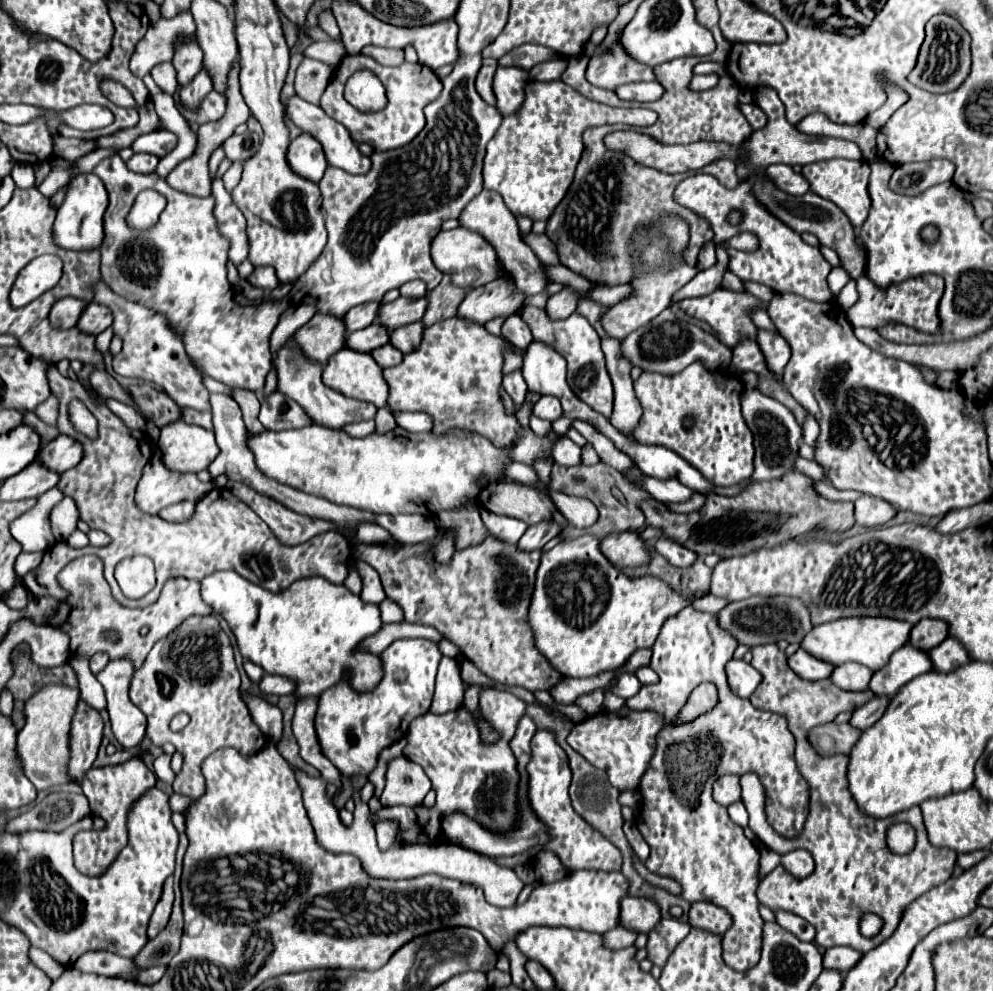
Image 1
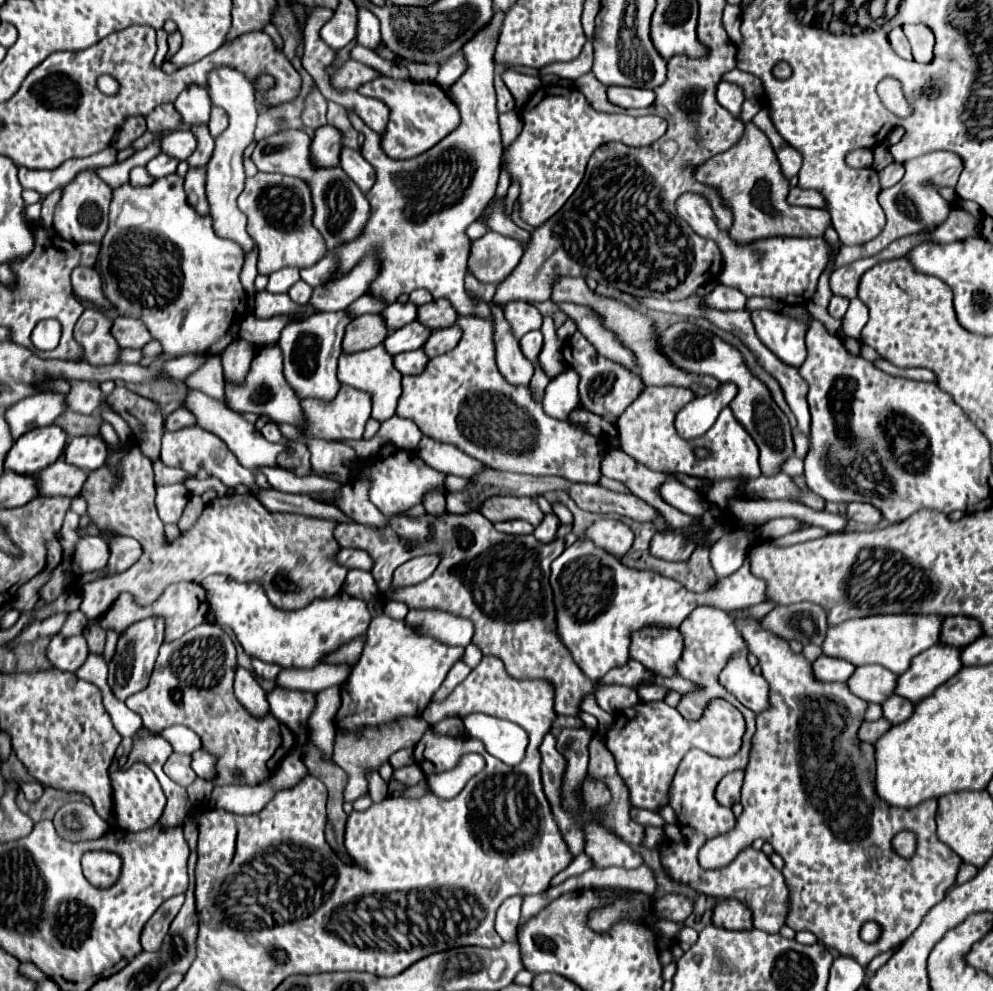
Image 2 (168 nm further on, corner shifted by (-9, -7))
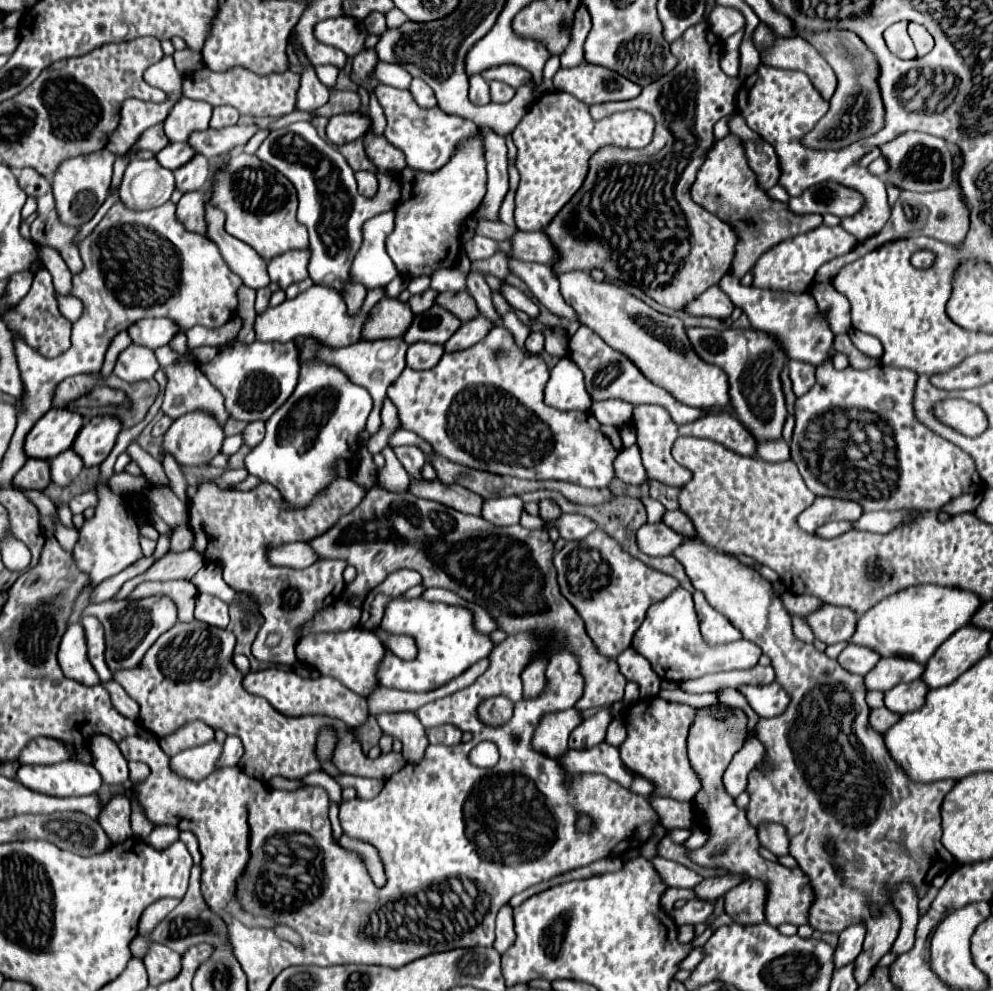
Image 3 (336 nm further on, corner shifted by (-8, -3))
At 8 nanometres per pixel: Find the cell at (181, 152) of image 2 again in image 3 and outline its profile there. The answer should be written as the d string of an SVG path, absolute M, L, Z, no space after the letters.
M231 125L223 129L207 129L201 133L193 133L189 137L189 143L193 143L193 147L197 147L197 151L207 159L213 159L243 147L257 131L257 125Z

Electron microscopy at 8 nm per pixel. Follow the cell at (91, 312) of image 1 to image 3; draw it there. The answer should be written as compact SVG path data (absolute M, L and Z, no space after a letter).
M141 319L133 327L127 329L135 345L143 345L149 349L157 349L167 345L177 333L179 325L171 319Z

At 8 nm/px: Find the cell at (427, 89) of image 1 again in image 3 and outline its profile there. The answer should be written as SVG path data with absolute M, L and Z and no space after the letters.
M379 85L375 89L375 95L387 117L385 139L405 153L407 165L415 171L433 173L433 171L441 169L451 159L451 155L457 151L457 147L465 139L471 139L473 133L477 131L477 125L469 119L461 119L457 115L447 115L439 107L433 107L433 109L417 107L413 95L407 89Z

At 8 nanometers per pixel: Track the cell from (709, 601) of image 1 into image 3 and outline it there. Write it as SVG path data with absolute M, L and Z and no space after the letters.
M783 593L781 595L783 603L785 603L785 609L791 613L791 615L809 615L809 611L813 613L817 607L823 607L823 601L815 595L791 595L791 593Z

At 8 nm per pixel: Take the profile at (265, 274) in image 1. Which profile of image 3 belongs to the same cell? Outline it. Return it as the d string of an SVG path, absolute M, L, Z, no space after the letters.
M293 249L293 251L287 251L285 255L271 259L271 263L269 263L271 281L281 285L283 289L287 289L289 285L307 279L309 277L309 273L307 273L309 259L311 259L311 249L301 249L301 251Z

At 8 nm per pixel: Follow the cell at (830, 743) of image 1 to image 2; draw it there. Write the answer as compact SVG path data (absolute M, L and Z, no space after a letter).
M878 719L874 723L862 723L858 729L858 741L860 743L876 743L882 733L886 733L890 725L884 723L884 719Z

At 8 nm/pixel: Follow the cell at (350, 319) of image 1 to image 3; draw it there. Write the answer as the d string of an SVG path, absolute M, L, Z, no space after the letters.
M427 289L427 291L421 293L421 295L413 295L413 297L409 299L409 305L413 307L413 313L421 313L421 311L427 311L429 307L433 307L437 295L439 295L439 293L433 291L433 289Z

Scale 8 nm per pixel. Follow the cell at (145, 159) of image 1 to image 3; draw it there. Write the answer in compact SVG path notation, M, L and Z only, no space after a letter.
M169 143L165 149L161 149L155 157L165 169L179 169L185 163L189 163L195 157L195 149L189 143Z

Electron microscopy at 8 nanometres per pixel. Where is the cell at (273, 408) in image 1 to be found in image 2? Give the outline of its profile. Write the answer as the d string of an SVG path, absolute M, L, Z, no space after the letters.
M270 421L270 423L266 423L266 425L262 427L262 435L264 435L268 441L272 441L272 443L282 441L282 431L280 431L278 423L274 423L274 421Z

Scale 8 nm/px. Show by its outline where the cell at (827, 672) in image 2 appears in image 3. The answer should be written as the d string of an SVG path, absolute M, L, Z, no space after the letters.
M847 645L839 655L841 667L845 667L857 675L867 675L877 665L879 659L881 657L873 649L861 647L861 645Z

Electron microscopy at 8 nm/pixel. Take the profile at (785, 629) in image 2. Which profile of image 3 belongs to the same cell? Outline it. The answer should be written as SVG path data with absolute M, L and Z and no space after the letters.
M823 605L819 611L807 615L805 619L811 625L817 639L821 639L827 645L833 645L853 635L859 617L845 607Z

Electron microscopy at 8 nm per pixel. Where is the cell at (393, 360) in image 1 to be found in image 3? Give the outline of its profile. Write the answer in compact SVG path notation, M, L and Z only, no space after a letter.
M417 341L413 345L409 345L407 349L407 365L411 369L431 369L439 363L441 355L443 355L443 347L437 343L427 343L427 341Z

